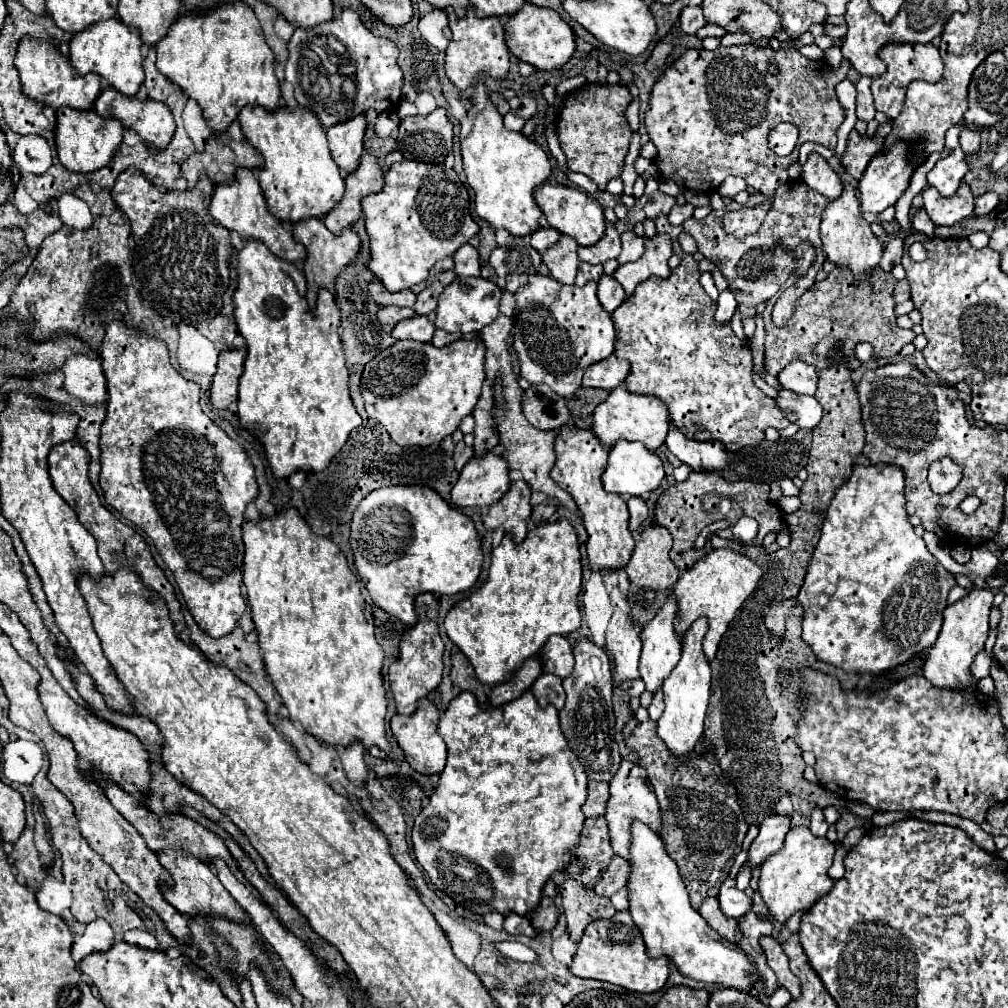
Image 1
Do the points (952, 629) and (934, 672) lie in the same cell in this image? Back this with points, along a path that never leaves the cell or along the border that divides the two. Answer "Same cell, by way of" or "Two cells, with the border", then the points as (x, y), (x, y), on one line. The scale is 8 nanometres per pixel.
Same cell, by way of (938, 659)

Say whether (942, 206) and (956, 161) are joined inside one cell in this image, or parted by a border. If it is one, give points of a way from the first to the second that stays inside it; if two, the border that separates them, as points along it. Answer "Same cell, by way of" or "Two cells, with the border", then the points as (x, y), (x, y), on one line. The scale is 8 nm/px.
Two cells, with the border (928, 186), (936, 188), (937, 192), (940, 192), (944, 197), (951, 197), (956, 193), (960, 183), (964, 180)

